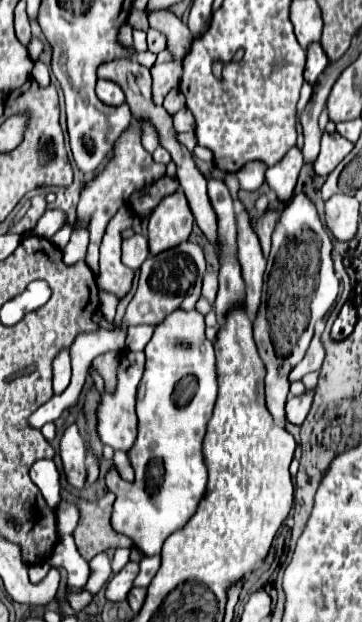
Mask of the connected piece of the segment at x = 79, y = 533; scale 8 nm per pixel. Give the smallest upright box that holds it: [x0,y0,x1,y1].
[61,492,133,562]

